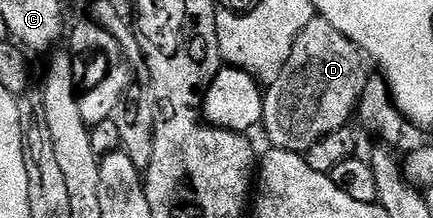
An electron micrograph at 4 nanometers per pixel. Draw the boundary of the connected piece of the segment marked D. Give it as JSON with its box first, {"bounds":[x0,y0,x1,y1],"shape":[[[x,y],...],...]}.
{"bounds":[262,18,369,154],"shape":[[[313,18],[298,34],[298,38],[294,42],[294,46],[290,50],[290,58],[286,58],[286,66],[282,66],[282,74],[278,74],[278,78],[273,84],[267,85],[264,93],[264,119],[262,121],[262,132],[268,135],[268,144],[273,148],[281,148],[282,150],[290,150],[301,154],[307,153],[310,146],[314,146],[314,142],[318,142],[318,138],[322,138],[326,134],[330,134],[334,130],[345,127],[349,123],[348,119],[355,117],[358,112],[360,97],[365,88],[369,87],[368,72],[364,69],[366,65],[365,57],[359,48],[350,42],[350,38],[346,38],[346,34],[342,34],[338,30],[334,30],[334,26],[330,26],[330,22],[319,18]]]}

